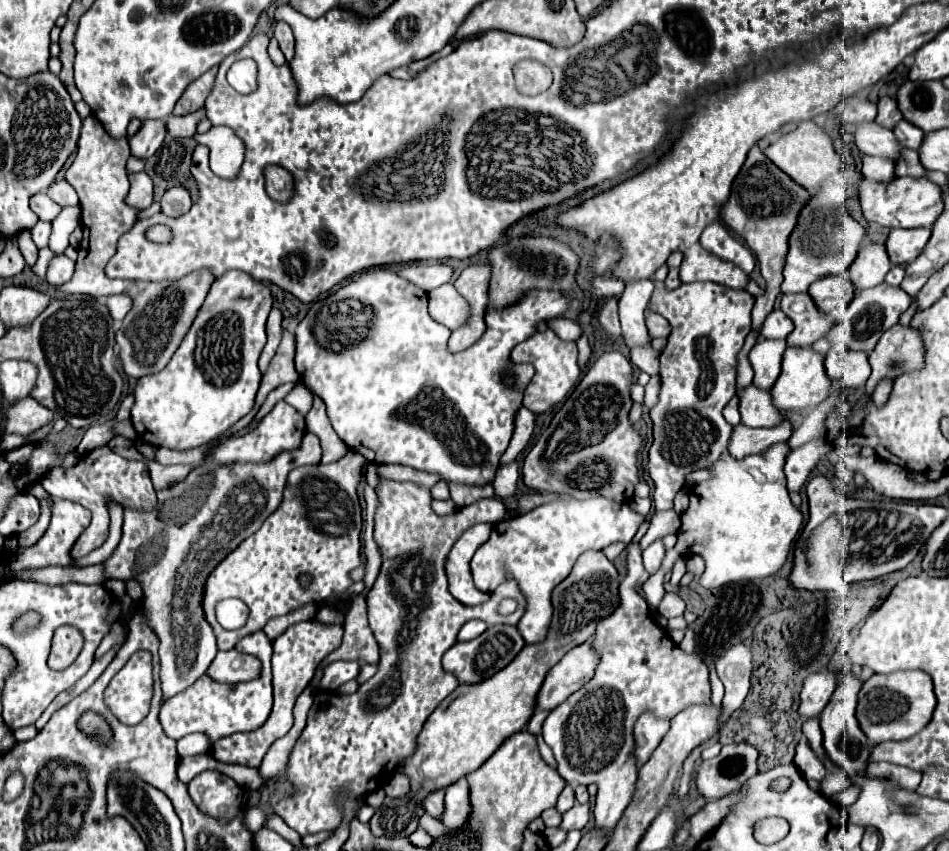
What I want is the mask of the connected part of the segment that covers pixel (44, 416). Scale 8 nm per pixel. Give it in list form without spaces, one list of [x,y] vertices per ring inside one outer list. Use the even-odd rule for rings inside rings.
[[[35,398],[21,400],[19,404],[13,404],[5,412],[5,434],[17,432],[23,436],[29,436],[37,432],[39,428],[51,424],[55,420],[55,412],[41,406]]]

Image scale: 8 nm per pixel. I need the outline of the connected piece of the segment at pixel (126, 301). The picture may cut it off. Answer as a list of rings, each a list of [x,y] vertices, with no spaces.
[[[117,294],[117,296],[105,298],[105,304],[109,306],[109,312],[111,312],[113,320],[115,320],[115,328],[119,328],[121,326],[121,320],[131,310],[131,298],[125,296],[125,294]]]

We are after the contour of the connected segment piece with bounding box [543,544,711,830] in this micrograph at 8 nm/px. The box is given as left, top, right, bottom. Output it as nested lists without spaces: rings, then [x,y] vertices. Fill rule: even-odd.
[[[639,544],[627,546],[627,576],[619,586],[621,604],[615,614],[607,616],[607,620],[601,620],[595,636],[593,646],[601,654],[601,662],[595,670],[595,676],[575,694],[571,694],[563,704],[559,704],[551,714],[547,716],[543,724],[543,738],[549,744],[549,748],[555,754],[555,760],[559,764],[559,774],[571,784],[591,784],[595,782],[599,786],[597,792],[597,804],[593,808],[595,826],[601,826],[605,830],[611,830],[619,818],[623,816],[625,808],[631,804],[635,794],[635,784],[639,776],[637,756],[635,756],[635,740],[633,740],[633,722],[637,716],[645,710],[654,712],[659,718],[673,718],[687,704],[701,704],[709,702],[711,698],[711,686],[709,686],[709,670],[703,664],[703,660],[697,654],[683,652],[669,634],[657,626],[655,618],[651,620],[651,614],[647,610],[645,600],[637,592],[637,588],[647,582],[649,574],[643,568],[641,560],[641,548]]]

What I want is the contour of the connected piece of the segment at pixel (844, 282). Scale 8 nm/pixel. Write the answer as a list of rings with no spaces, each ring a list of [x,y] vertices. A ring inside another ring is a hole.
[[[849,274],[839,276],[825,276],[809,286],[809,294],[815,300],[817,308],[829,314],[837,306],[845,306],[855,296],[855,286],[849,280]]]

